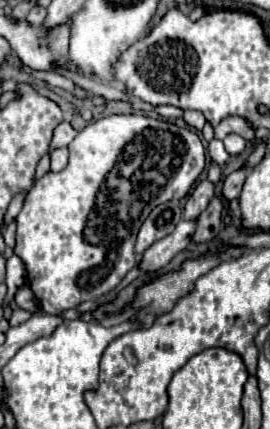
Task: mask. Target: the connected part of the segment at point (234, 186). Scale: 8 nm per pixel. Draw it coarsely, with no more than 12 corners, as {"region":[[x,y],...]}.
{"region":[[250,168],[234,170],[222,182],[222,198],[240,196]]}

